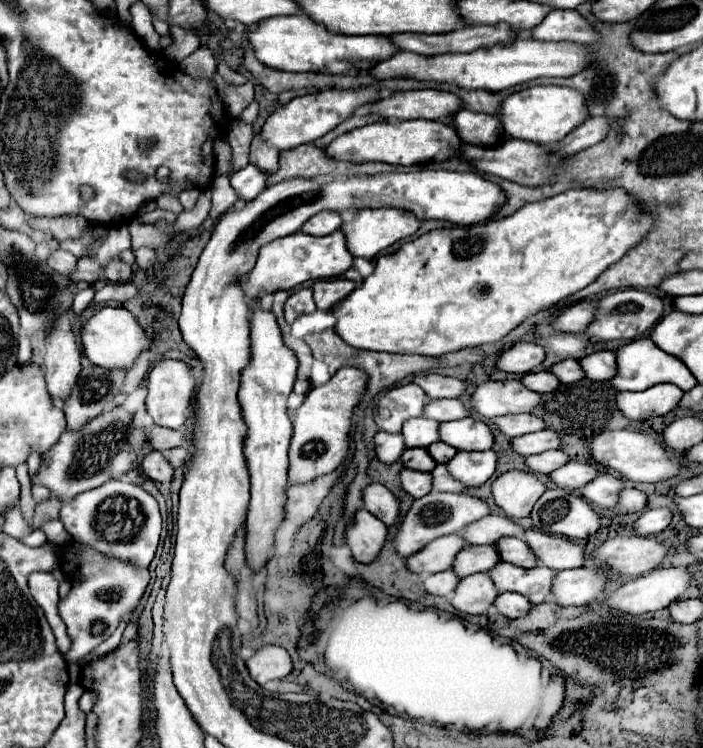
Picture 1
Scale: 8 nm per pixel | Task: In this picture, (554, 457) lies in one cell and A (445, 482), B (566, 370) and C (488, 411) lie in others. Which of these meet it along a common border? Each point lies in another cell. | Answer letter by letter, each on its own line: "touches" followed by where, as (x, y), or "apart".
A: apart
B: apart
C: apart

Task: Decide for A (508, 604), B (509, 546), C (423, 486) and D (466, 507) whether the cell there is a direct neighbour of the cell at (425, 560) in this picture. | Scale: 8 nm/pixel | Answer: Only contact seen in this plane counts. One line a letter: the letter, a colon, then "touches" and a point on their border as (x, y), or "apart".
A: apart
B: apart
C: apart
D: touches (429, 542)

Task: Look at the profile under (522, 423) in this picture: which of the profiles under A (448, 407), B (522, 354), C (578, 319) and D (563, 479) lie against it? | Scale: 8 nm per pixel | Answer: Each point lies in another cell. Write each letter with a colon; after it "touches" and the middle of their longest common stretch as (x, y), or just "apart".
A: apart
B: apart
C: apart
D: apart

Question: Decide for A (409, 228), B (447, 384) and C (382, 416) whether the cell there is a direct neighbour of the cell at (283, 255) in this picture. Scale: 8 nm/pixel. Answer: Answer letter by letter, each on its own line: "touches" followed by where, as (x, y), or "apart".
A: touches (345, 244)
B: apart
C: apart

